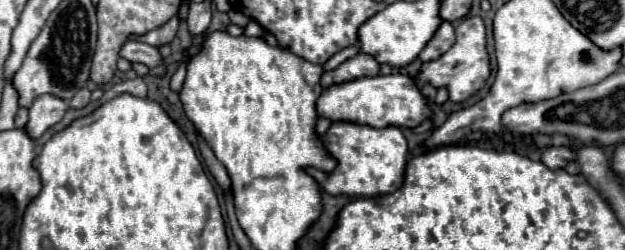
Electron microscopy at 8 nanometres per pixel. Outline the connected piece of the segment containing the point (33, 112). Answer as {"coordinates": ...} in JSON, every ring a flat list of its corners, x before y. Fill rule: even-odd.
{"coordinates":[[48,93,36,97,34,103,30,105,30,119,28,119,26,131,34,139,38,139,48,127,62,121,66,109,68,109,68,105,60,97,54,97,54,95,48,95]]}

